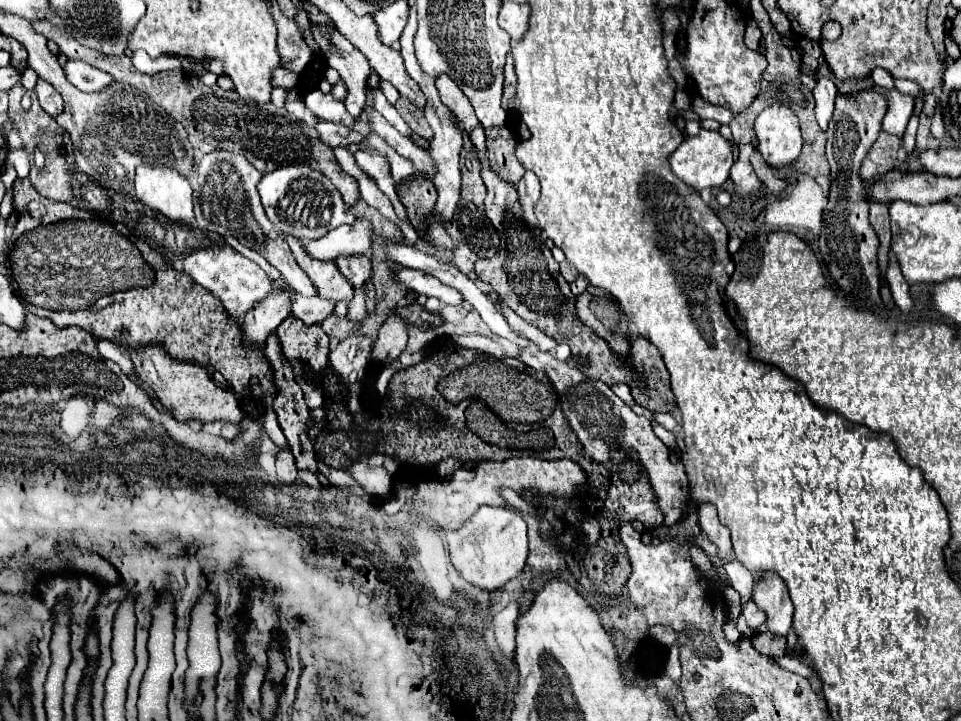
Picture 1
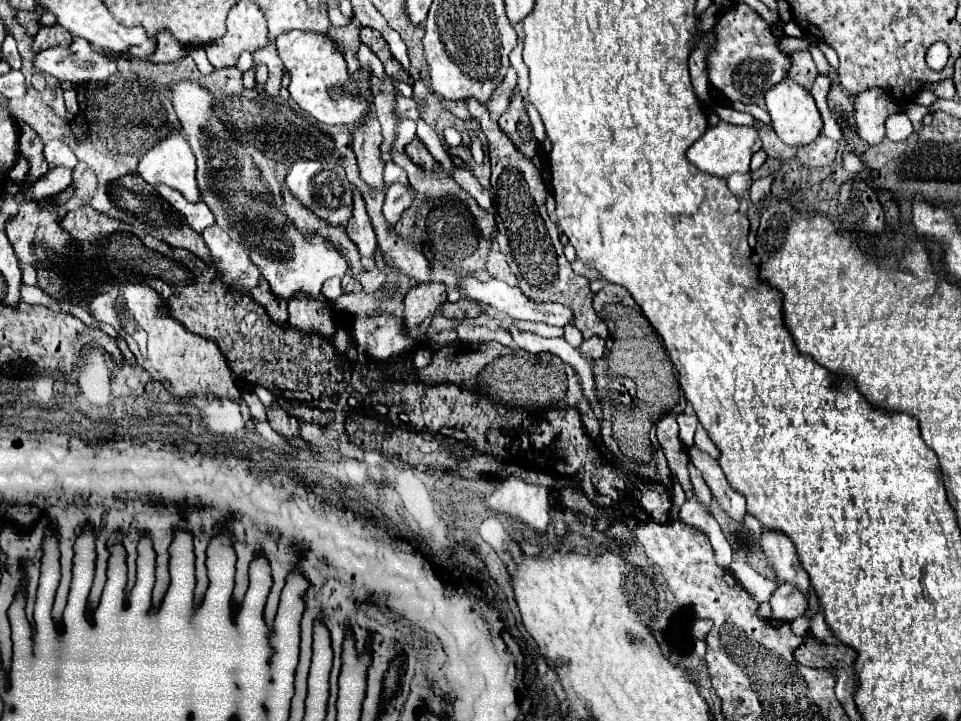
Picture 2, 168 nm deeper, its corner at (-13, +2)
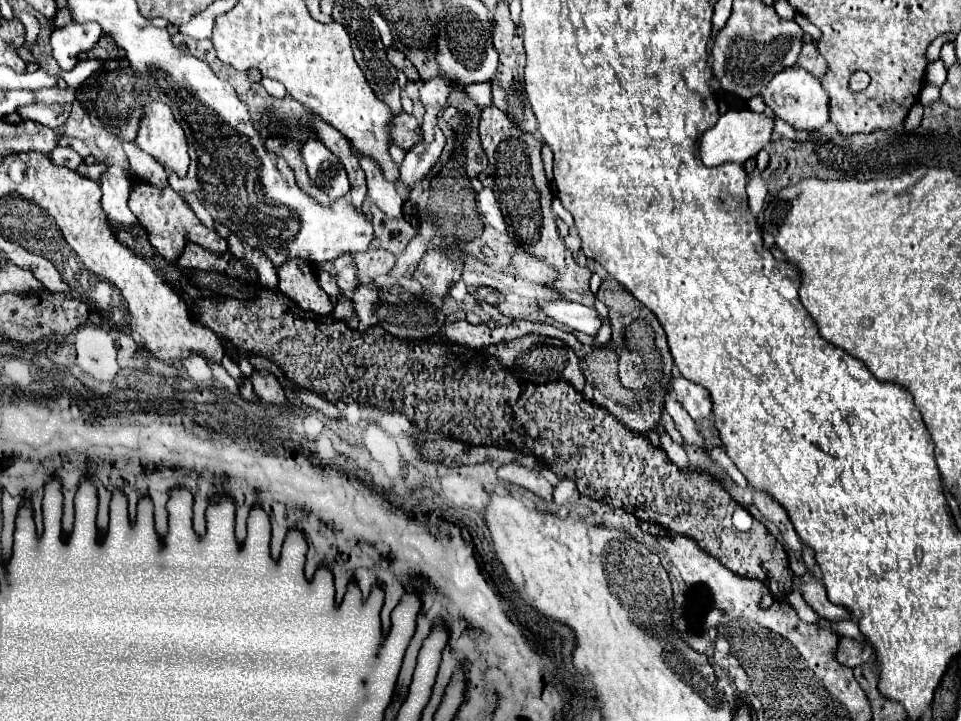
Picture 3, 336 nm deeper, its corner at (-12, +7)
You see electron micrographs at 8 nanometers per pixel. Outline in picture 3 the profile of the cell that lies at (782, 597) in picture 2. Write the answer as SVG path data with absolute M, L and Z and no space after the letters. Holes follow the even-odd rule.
M804 574L796 580L796 588L800 590L804 602L822 618L828 620L842 620L842 618L850 618L848 610L844 610L842 606L836 606L832 602L828 602L826 598L826 590L822 586L822 582L818 582L816 578L812 578L810 574Z

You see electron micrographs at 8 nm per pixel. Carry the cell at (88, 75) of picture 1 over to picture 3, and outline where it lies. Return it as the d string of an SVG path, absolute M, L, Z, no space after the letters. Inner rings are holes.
M88 22L84 26L80 24L68 24L60 30L54 30L50 36L50 46L52 46L52 56L58 62L62 70L74 70L76 64L80 62L80 54L92 50L92 46L100 38L100 26L94 22Z

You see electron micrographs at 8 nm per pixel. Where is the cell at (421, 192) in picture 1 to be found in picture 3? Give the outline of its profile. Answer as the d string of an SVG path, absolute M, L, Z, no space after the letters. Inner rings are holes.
M400 114L392 126L392 140L396 146L400 146L402 150L410 150L412 146L416 146L418 142L422 142L422 130L420 124L414 116L410 114Z

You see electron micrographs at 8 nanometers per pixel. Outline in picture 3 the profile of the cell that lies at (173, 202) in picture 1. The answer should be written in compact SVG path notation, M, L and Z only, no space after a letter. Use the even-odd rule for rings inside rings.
M152 100L144 106L138 138L134 142L166 170L176 172L180 178L186 176L190 164L188 142L182 126L174 120L174 114L166 104Z

